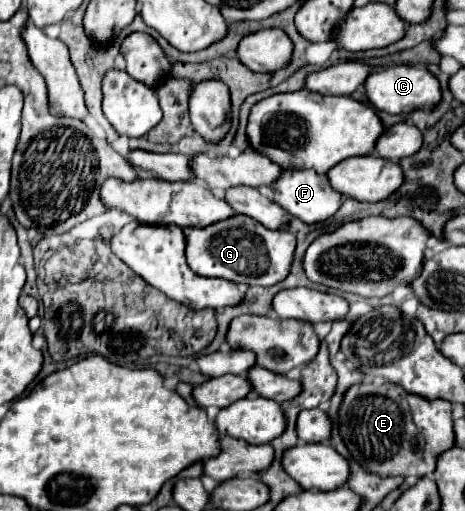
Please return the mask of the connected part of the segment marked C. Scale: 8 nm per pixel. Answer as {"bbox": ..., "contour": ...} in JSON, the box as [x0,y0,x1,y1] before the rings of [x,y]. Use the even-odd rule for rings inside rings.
{"bbox":[364,64,442,114],"contour":[[[392,64],[392,66],[376,68],[366,78],[364,88],[366,88],[368,102],[376,110],[382,110],[382,112],[388,112],[388,114],[408,114],[408,112],[412,112],[414,108],[418,108],[422,104],[434,106],[442,98],[440,96],[440,84],[438,84],[436,76],[426,68],[408,66],[408,64]]]}

